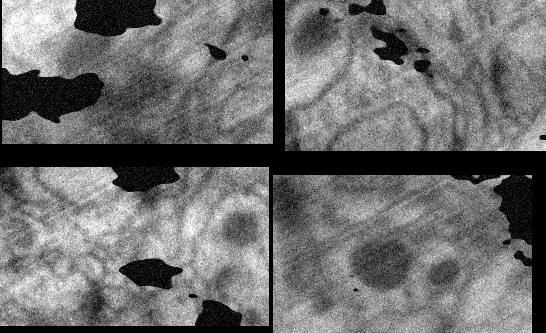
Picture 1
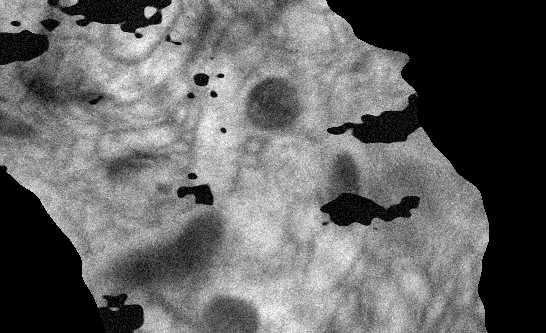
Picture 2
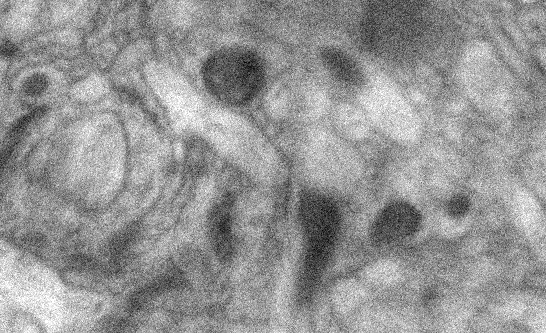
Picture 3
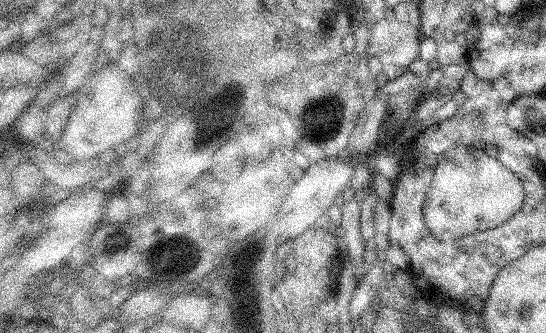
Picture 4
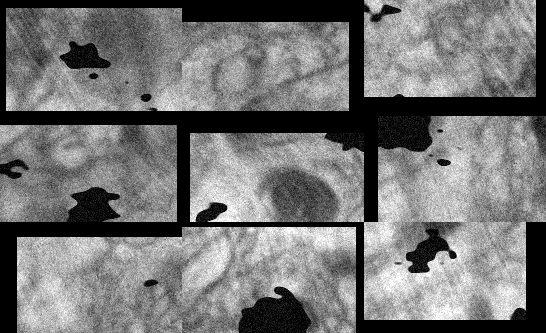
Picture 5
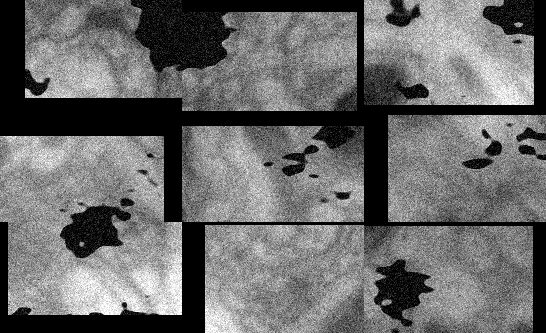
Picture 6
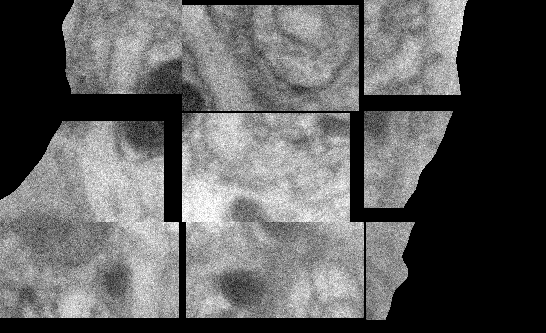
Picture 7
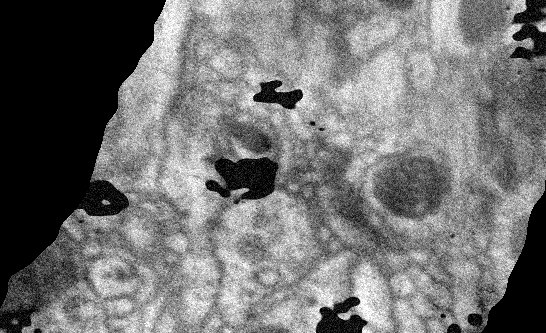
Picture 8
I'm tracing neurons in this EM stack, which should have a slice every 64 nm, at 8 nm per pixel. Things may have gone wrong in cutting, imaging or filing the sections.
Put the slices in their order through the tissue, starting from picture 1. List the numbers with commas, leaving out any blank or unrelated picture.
1, 4, 2, 3, 6, 7, 5, 8

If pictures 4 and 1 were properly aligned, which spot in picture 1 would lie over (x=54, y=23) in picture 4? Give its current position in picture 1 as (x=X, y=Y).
(x=261, y=118)

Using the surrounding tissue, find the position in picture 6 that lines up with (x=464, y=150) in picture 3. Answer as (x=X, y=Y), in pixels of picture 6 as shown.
(x=448, y=174)

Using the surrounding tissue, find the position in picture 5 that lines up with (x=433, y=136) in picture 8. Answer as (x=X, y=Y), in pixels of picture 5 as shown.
(x=253, y=209)

